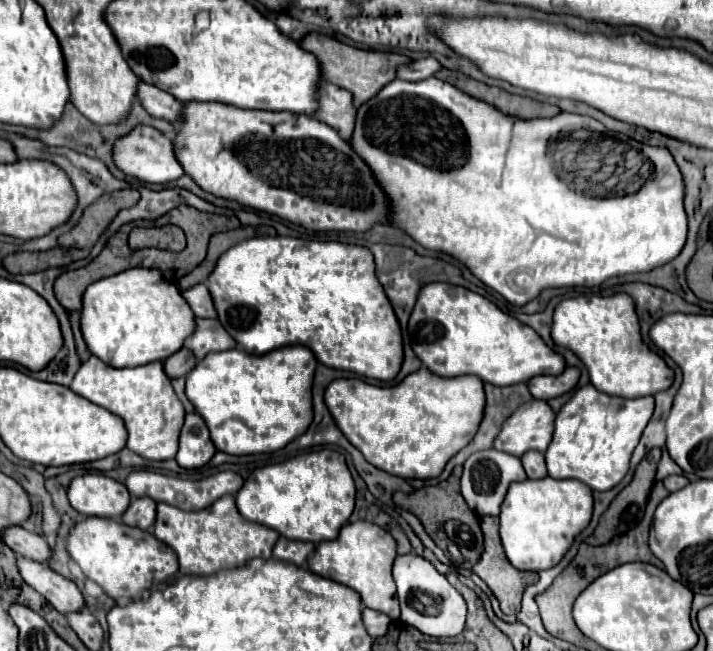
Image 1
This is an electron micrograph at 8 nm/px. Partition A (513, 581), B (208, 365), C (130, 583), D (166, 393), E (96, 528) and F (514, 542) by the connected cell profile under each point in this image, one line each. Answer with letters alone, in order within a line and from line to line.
A
B
C E
D
F

